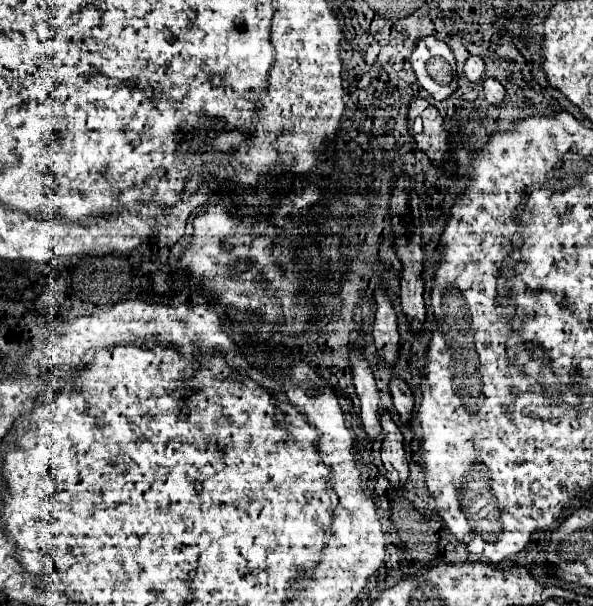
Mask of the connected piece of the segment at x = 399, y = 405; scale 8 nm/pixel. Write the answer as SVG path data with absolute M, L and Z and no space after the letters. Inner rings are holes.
M392 378L390 380L390 394L392 394L392 400L394 400L394 408L398 410L402 422L408 424L412 408L414 408L414 398L412 398L410 388L404 384L404 380Z

